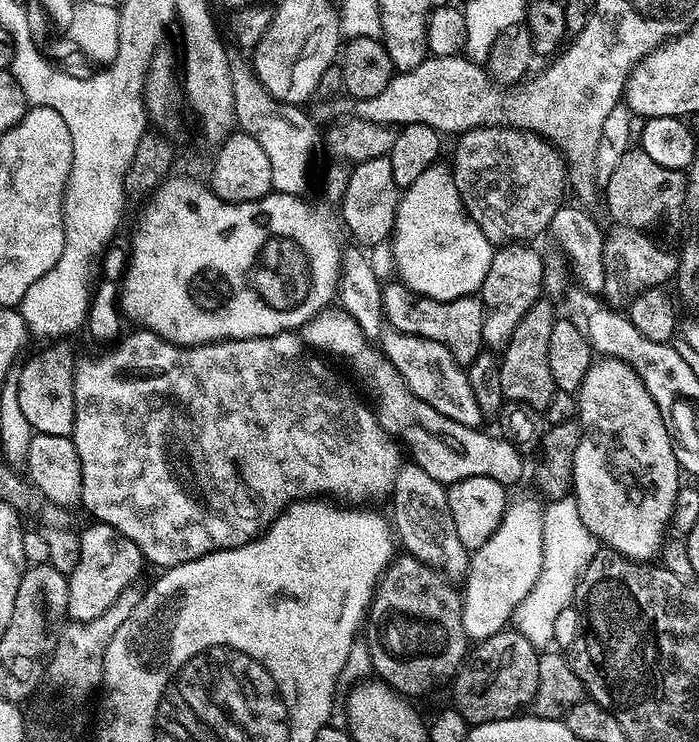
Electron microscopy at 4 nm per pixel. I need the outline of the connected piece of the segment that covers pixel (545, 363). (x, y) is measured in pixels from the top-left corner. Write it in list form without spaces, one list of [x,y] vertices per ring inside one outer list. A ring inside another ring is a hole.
[[[541,298],[534,306],[530,306],[530,310],[526,310],[522,322],[518,322],[514,338],[510,338],[499,357],[505,401],[533,410],[545,410],[550,406],[557,392],[554,377],[550,375],[550,333],[554,331],[557,319],[558,312],[552,309],[551,302]]]

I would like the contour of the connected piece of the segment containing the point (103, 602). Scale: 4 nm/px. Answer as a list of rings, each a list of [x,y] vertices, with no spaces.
[[[92,522],[89,525],[85,532],[79,533],[78,566],[67,573],[68,616],[73,620],[98,618],[126,589],[133,587],[140,571],[146,568],[144,555],[130,538],[118,534],[109,524]]]

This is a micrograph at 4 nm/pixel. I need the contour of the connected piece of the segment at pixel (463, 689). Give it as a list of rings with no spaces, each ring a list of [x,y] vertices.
[[[515,630],[487,636],[471,649],[467,666],[461,667],[451,681],[451,707],[462,714],[469,726],[513,719],[531,705],[538,690],[538,648]]]

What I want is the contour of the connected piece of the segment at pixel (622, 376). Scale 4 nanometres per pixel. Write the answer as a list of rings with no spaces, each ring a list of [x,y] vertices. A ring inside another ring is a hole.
[[[613,358],[593,359],[590,370],[586,370],[586,378],[582,378],[578,403],[582,438],[574,454],[572,492],[586,526],[597,541],[604,543],[605,540],[611,551],[621,552],[632,560],[651,561],[656,547],[664,540],[664,531],[669,531],[674,498],[682,487],[682,469],[676,461],[676,449],[672,446],[666,422],[640,375],[626,362]]]

